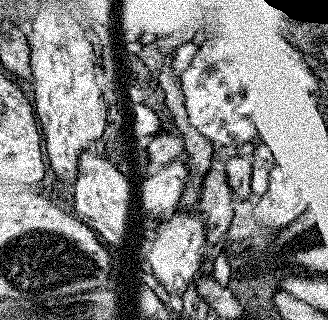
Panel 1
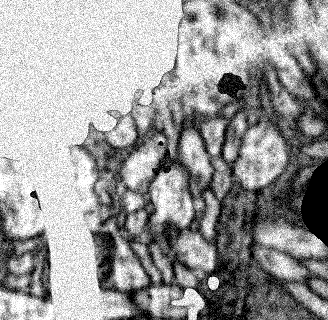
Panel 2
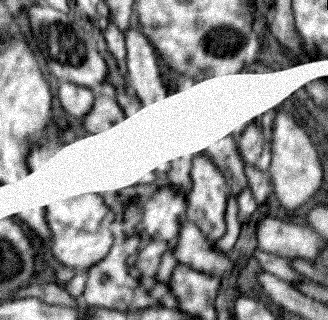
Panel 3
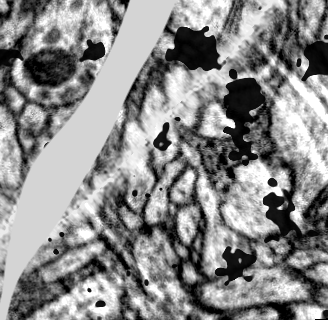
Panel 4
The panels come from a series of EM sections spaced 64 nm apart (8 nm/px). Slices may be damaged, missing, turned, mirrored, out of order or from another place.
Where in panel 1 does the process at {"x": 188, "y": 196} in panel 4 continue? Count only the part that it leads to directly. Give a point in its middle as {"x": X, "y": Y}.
{"x": 155, "y": 195}

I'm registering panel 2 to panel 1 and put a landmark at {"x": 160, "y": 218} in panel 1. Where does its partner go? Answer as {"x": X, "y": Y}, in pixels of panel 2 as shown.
{"x": 156, "y": 182}

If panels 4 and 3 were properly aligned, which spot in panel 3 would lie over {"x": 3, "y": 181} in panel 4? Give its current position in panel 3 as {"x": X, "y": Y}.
{"x": 299, "y": 199}

